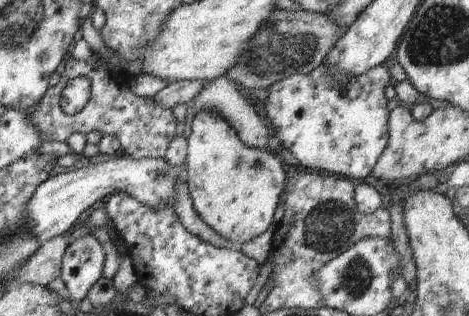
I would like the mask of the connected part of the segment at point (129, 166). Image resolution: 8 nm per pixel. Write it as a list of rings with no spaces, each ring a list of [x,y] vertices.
[[[129,156],[127,157],[121,157],[119,159],[108,159],[106,158],[105,161],[99,162],[96,165],[89,164],[86,162],[86,165],[80,169],[73,170],[71,172],[67,173],[59,173],[58,175],[53,174],[53,176],[49,177],[43,184],[40,184],[37,187],[37,190],[33,193],[32,199],[29,201],[28,204],[28,225],[30,226],[30,231],[32,232],[32,235],[35,235],[37,237],[37,240],[42,245],[44,242],[47,242],[50,238],[53,238],[54,236],[62,235],[63,233],[67,233],[69,230],[72,230],[76,224],[76,220],[81,216],[81,213],[84,210],[93,209],[93,206],[96,204],[99,204],[100,200],[103,200],[103,198],[110,197],[113,193],[116,192],[124,192],[127,193],[129,196],[132,196],[135,200],[138,200],[141,204],[144,204],[148,207],[154,207],[157,209],[160,205],[171,205],[174,206],[174,188],[176,187],[177,181],[178,181],[178,173],[180,169],[171,166],[165,159],[139,159],[135,160]]]

